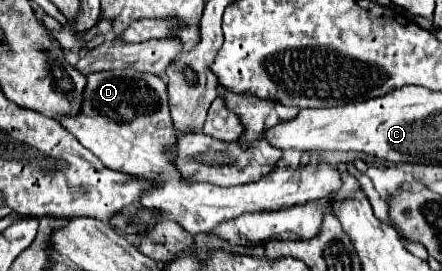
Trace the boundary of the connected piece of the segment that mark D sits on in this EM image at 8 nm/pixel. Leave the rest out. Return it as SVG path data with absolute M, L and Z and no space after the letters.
M131 68L89 74L81 114L77 118L61 118L61 124L109 170L149 182L149 186L139 194L139 202L147 208L157 208L175 216L189 234L209 232L217 222L233 220L245 212L279 210L281 206L295 206L309 198L323 198L343 186L341 172L331 164L277 168L259 182L235 188L187 182L181 178L181 172L169 156L177 142L177 130L169 116L167 84L155 74Z

